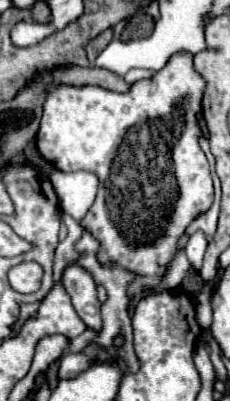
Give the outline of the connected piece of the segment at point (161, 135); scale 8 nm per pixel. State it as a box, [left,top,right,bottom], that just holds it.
[36,52,214,296]

